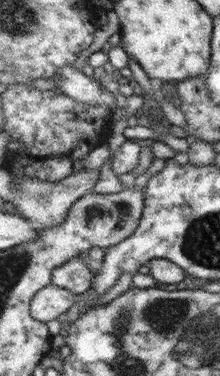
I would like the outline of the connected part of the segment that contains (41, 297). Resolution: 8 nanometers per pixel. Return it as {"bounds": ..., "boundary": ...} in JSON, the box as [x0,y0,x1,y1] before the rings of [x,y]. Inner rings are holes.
{"bounds":[30,283,73,321],"boundary":[[[50,283],[39,289],[30,301],[30,316],[37,321],[53,321],[73,306],[73,292]]]}

